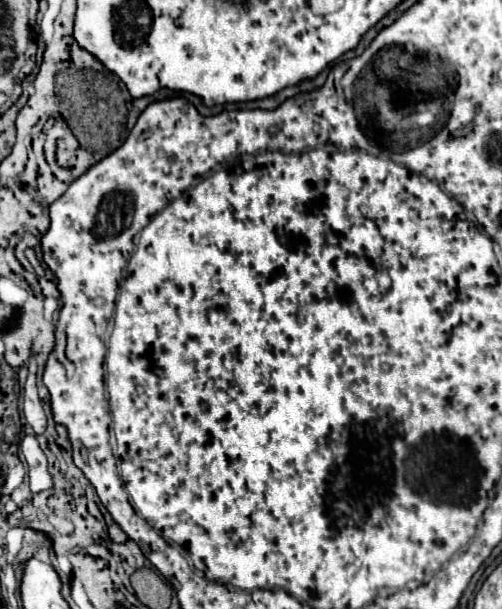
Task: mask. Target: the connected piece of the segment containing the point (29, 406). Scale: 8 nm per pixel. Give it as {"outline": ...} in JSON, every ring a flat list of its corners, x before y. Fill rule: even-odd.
{"outline":[[31,359,29,361,29,377,27,377,25,395,23,395,23,413,25,413,25,419,31,425,31,429,39,435,47,427,47,417,45,417,45,411,43,411,39,395,37,395,35,377,37,377,37,363,35,363,35,359]]}

